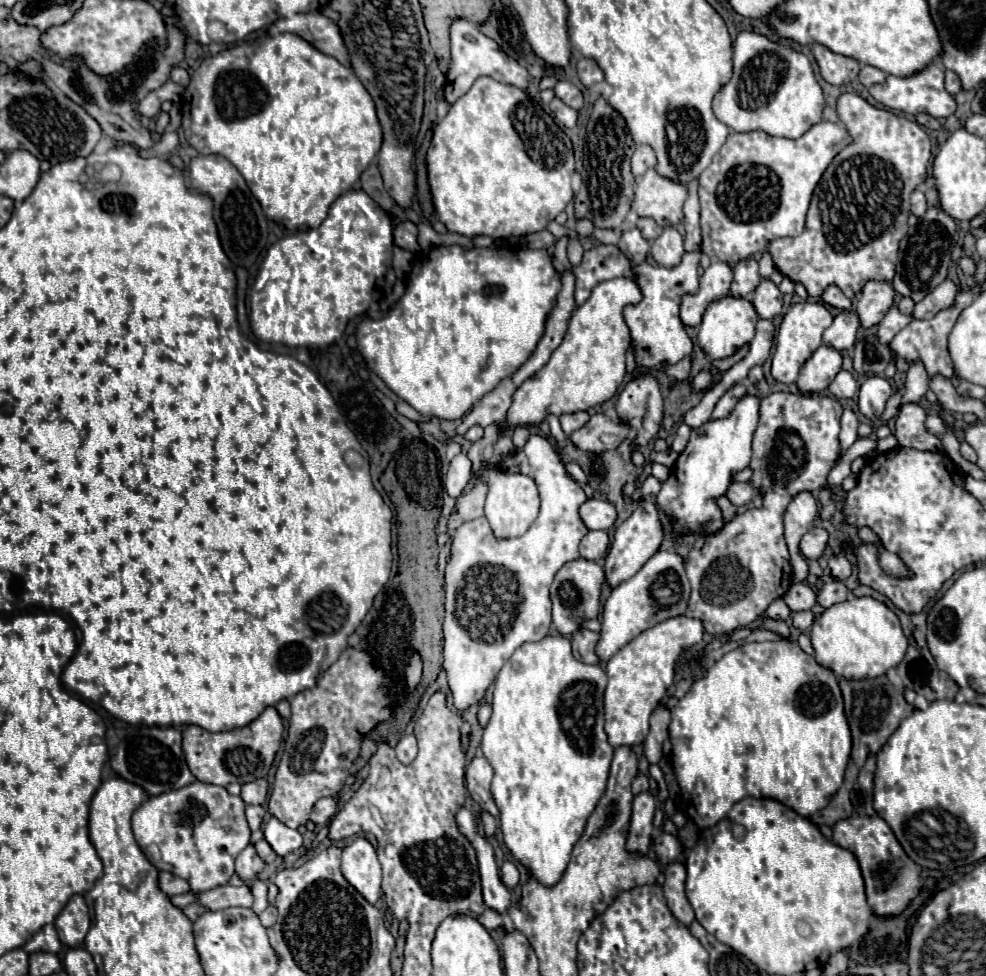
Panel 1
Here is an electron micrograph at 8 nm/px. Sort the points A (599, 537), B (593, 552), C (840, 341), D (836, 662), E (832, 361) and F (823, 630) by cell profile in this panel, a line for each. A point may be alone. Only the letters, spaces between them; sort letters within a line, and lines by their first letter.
A B
C
D F
E

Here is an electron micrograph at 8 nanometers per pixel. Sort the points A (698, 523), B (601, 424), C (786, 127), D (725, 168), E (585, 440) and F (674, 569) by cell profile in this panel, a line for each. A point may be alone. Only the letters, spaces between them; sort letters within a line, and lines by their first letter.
A
B E
C
D
F

